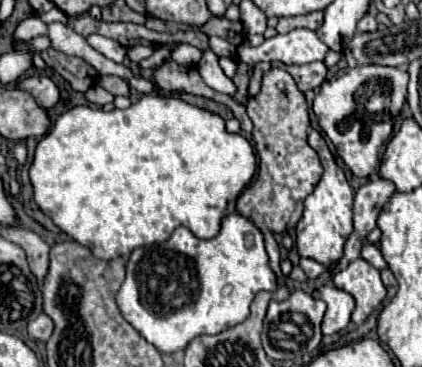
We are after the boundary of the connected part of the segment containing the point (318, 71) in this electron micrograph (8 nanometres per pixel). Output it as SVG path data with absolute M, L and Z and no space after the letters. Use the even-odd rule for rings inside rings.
M314 61L314 63L306 63L306 65L282 65L296 81L300 91L310 91L322 85L322 81L326 79L326 63L324 61Z

